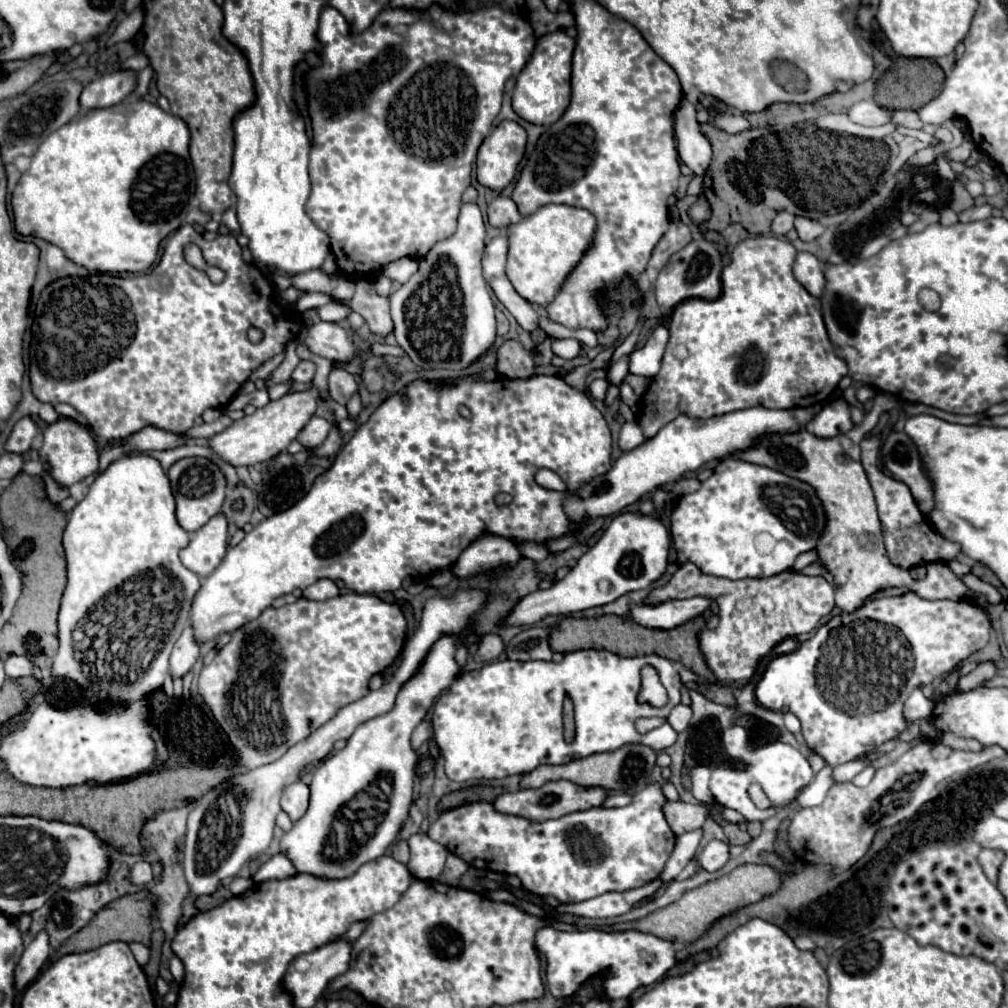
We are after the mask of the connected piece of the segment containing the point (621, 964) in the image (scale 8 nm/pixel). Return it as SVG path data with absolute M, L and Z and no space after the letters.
M540 927L534 937L536 949L546 957L546 977L548 989L554 997L570 997L588 977L604 971L606 993L610 999L628 999L638 987L652 985L666 975L670 967L676 965L678 945L658 939L656 935L640 931L556 931L552 927Z

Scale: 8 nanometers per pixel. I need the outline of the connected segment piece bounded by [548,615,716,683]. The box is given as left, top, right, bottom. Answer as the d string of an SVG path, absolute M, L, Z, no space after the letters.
M602 615L596 619L574 619L574 617L566 617L560 621L560 625L556 625L550 631L550 647L552 651L558 653L570 653L570 651L578 651L578 649L606 649L612 651L616 655L622 657L634 657L634 655L650 655L656 653L660 657L666 657L670 661L682 663L684 667L688 667L690 671L694 671L696 675L708 679L708 681L716 681L714 675L710 673L710 669L706 667L702 653L698 649L698 639L696 633L704 627L704 619L692 619L686 621L674 629L648 629L648 627L640 627L638 623L632 623L632 619L626 617L618 617L618 615Z

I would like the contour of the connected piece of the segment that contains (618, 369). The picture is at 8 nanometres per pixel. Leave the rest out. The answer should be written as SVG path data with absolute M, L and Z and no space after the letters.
M629 355L619 359L608 371L607 381L610 384L620 385L622 379L629 373Z

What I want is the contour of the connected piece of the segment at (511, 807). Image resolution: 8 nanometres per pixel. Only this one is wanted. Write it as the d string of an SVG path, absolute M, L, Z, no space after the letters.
M556 781L556 783L546 783L544 787L538 787L534 791L522 789L516 793L504 793L494 801L494 809L500 813L524 817L534 823L542 823L542 821L558 819L574 811L586 811L590 807L598 807L602 805L604 799L606 799L606 791L600 791L598 787L576 787L574 783L568 783L568 781Z

